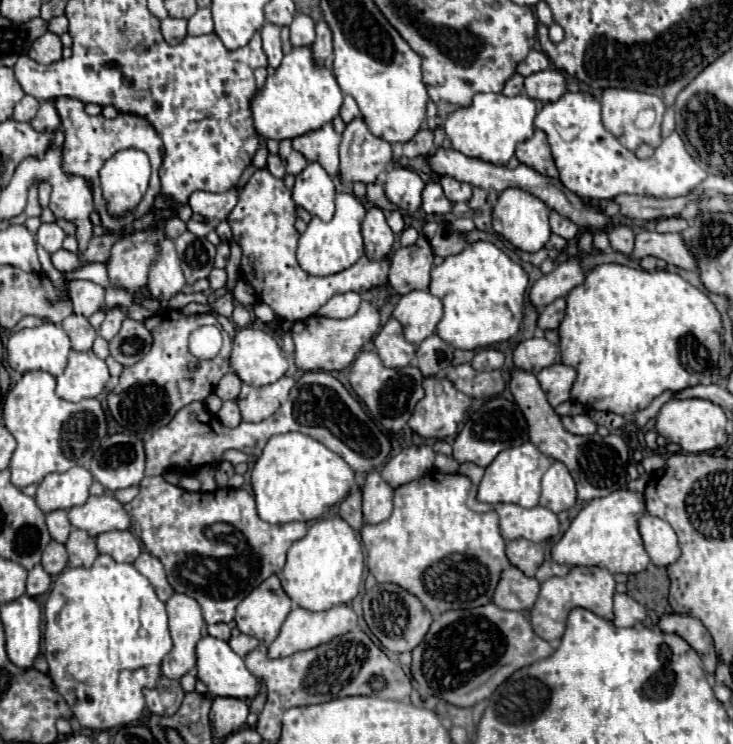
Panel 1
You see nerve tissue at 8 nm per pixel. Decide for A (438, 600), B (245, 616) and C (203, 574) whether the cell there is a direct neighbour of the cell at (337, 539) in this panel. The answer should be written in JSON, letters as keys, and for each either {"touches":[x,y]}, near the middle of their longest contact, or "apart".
{"A":{"touches":[363,550]},"B":{"touches":[284,590]},"C":{"touches":[290,546]}}

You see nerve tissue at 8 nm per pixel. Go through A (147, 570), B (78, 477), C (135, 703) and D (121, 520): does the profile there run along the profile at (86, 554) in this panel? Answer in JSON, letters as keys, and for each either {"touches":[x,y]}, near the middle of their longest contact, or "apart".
{"A":"apart","B":"apart","C":{"touches":[85,566]},"D":{"touches":[85,530]}}

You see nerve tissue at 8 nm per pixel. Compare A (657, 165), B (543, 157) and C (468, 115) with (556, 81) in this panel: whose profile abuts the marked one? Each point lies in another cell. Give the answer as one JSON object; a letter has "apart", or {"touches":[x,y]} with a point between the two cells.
{"A":{"touches":[554,100]},"B":"apart","C":{"touches":[531,98]}}

